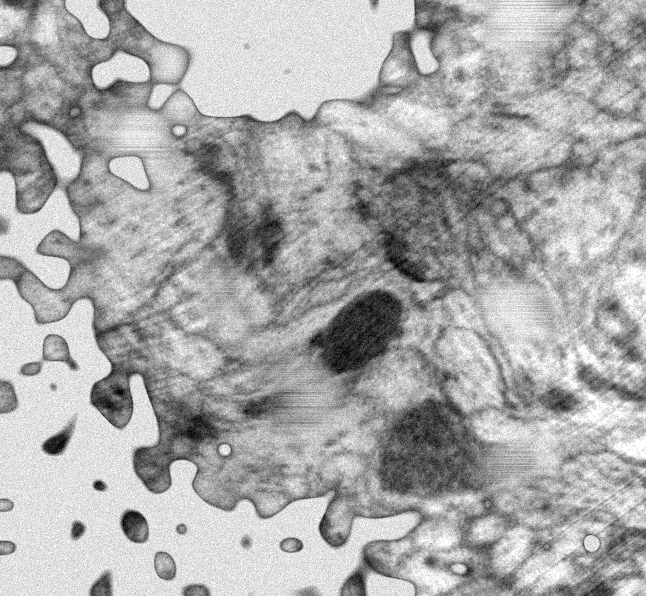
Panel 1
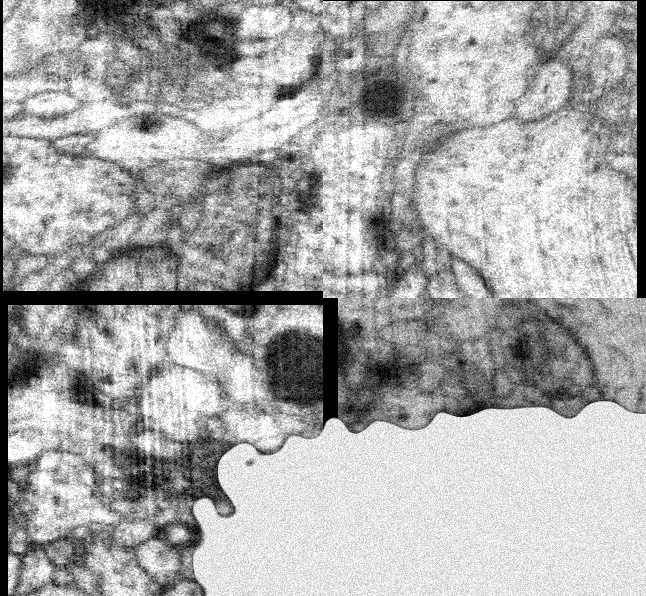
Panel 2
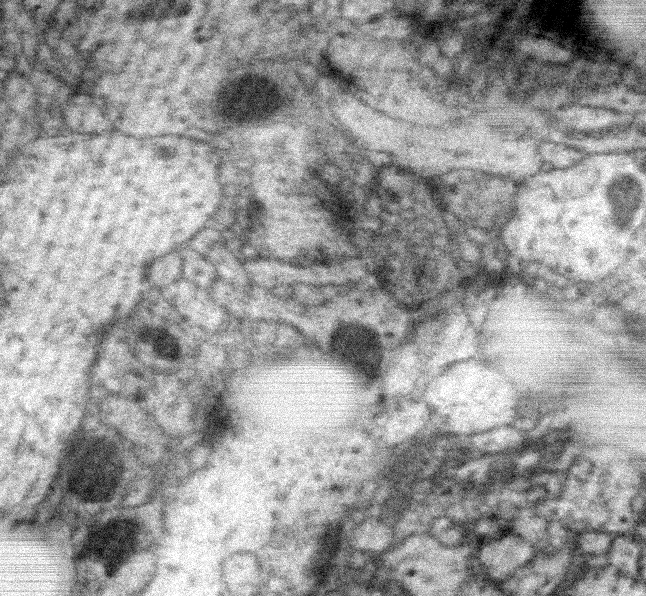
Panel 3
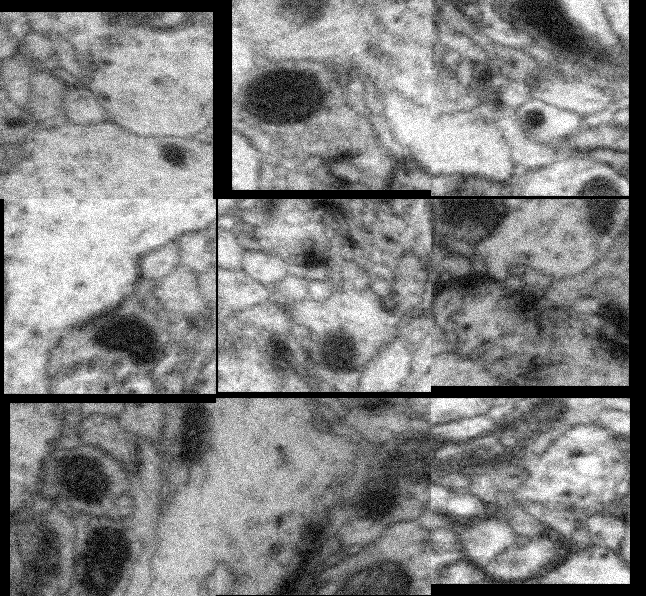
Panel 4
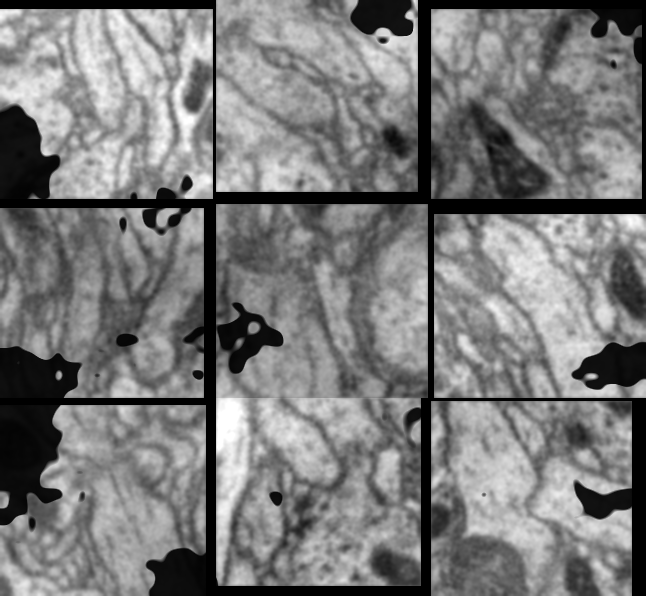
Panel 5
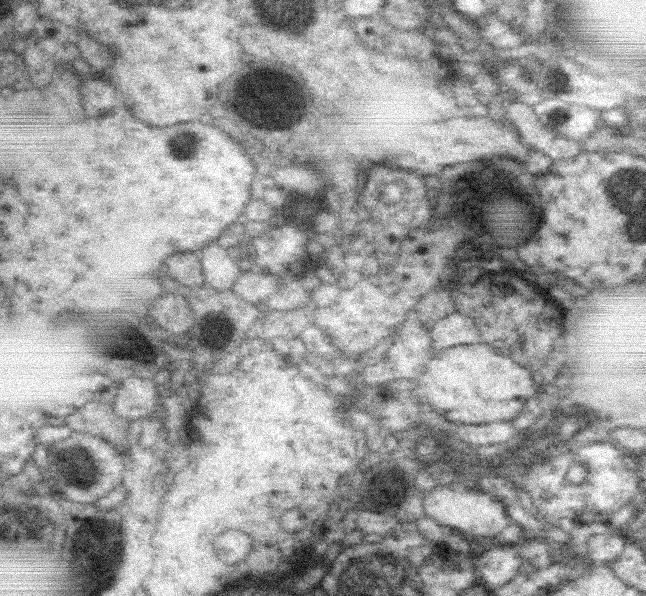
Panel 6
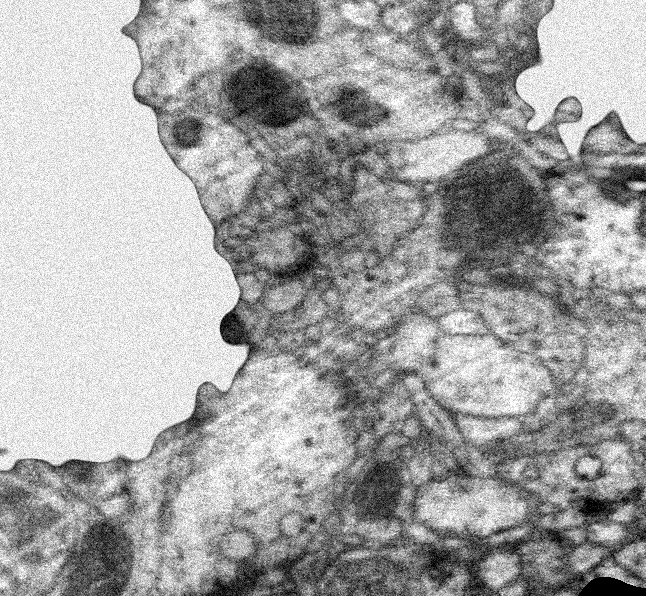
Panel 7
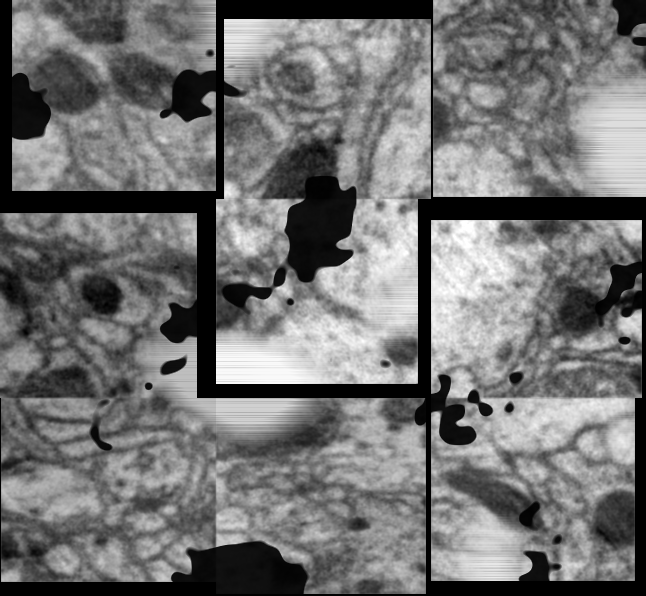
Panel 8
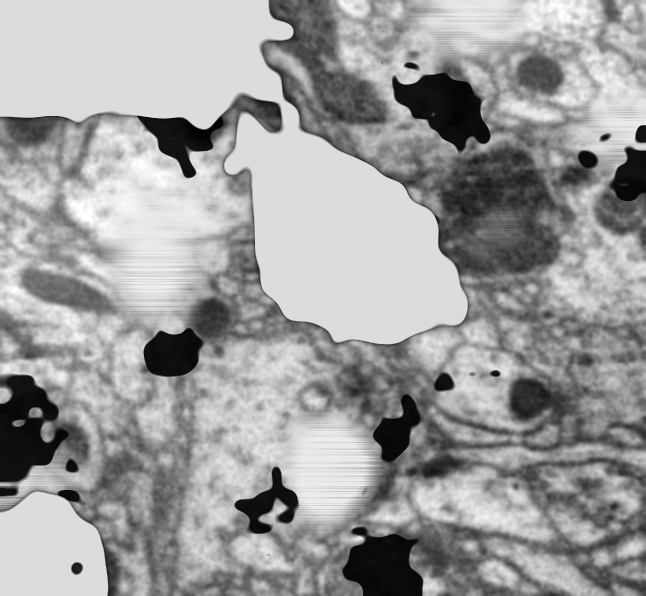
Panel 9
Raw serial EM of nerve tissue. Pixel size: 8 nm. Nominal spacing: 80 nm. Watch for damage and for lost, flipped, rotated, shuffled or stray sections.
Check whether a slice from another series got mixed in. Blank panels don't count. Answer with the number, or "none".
5

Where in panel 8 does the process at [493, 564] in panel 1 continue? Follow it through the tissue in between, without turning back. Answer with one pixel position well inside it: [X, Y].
[61, 557]

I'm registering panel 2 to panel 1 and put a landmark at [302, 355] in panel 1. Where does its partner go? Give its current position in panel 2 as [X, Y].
[368, 337]

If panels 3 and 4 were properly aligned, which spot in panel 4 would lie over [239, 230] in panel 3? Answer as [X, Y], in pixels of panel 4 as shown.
[249, 224]

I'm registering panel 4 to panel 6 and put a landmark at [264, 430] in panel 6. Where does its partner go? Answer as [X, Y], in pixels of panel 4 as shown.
[250, 436]

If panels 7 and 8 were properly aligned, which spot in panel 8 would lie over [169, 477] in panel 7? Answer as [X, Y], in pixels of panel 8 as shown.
[387, 89]

